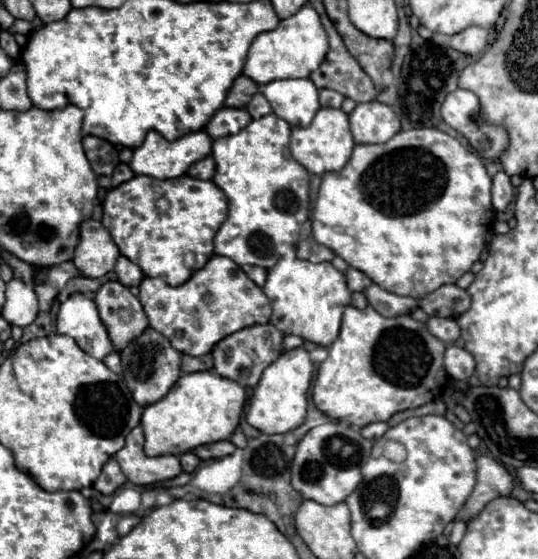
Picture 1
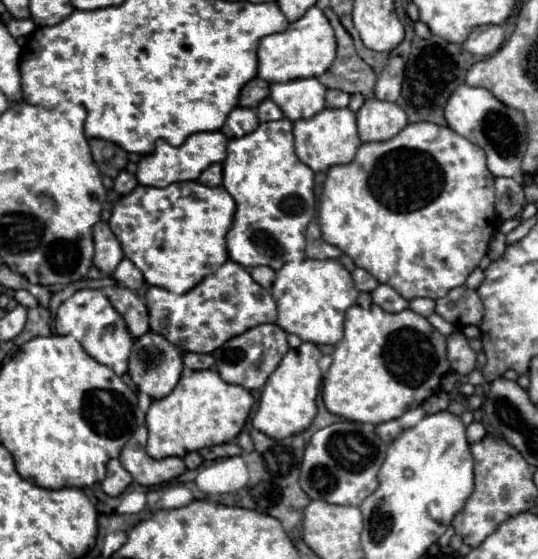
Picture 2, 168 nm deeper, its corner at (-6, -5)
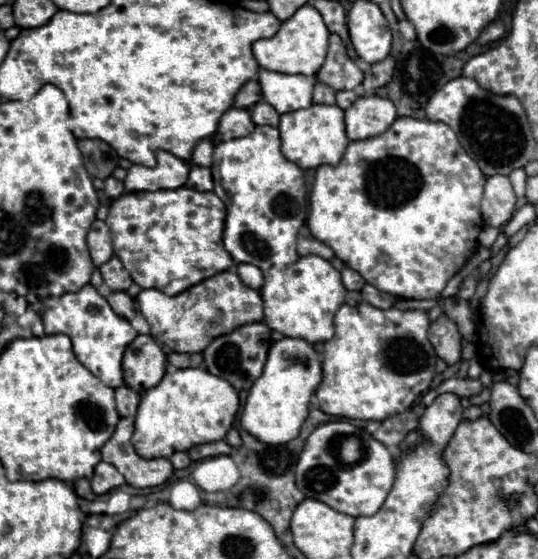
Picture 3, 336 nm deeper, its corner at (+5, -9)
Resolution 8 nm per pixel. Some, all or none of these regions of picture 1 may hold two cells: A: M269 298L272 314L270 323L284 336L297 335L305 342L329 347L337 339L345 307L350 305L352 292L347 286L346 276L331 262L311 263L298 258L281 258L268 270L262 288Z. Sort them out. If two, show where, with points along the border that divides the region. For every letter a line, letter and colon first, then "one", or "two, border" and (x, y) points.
A: one

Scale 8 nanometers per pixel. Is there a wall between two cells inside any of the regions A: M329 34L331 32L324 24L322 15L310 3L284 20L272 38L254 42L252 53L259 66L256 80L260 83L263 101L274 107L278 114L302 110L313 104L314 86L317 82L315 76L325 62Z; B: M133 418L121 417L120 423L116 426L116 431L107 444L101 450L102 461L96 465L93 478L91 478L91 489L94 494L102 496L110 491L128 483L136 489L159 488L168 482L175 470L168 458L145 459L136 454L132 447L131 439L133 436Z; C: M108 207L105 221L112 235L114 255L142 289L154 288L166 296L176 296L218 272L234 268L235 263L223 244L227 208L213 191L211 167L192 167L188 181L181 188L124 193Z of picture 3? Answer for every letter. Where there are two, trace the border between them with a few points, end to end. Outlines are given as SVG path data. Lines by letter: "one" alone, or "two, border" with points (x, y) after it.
A: two, border (259, 69), (287, 73), (314, 77)
B: two, border (102, 461), (111, 463), (125, 482)
C: two, border (184, 185), (193, 189), (212, 191)

